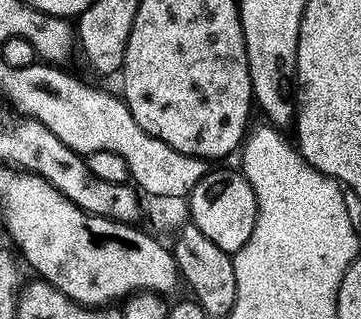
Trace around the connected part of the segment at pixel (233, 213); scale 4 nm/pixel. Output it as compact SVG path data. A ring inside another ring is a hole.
M208 170L191 191L189 202L191 202L190 222L195 224L198 231L205 233L205 237L213 241L217 249L234 253L240 251L245 241L249 241L257 221L257 197L253 193L253 185L249 185L247 178L238 170Z

